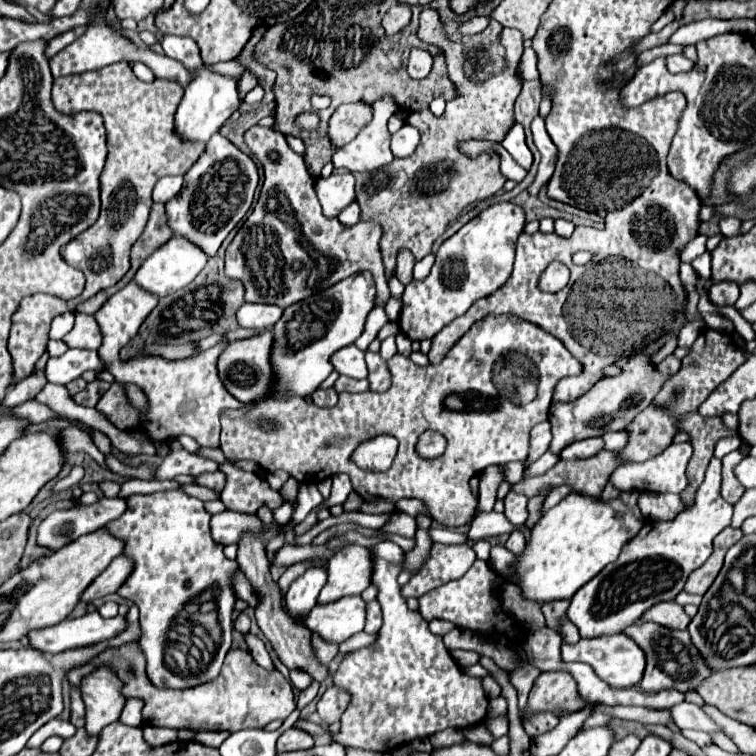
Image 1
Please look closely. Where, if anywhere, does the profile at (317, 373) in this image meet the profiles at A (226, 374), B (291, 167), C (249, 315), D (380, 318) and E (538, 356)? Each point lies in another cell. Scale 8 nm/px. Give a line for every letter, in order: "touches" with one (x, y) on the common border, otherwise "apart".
A: touches (270, 366)
B: touches (339, 281)
C: touches (279, 317)
D: touches (363, 325)
E: touches (284, 399)

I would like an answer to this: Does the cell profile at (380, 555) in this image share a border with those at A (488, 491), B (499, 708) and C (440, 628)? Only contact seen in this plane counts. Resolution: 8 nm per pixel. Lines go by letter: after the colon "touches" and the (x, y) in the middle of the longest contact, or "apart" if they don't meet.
A: apart
B: touches (487, 708)
C: touches (432, 632)

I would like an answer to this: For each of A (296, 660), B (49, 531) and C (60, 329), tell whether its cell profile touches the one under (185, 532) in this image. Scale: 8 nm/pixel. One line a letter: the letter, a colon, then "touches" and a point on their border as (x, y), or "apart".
A: touches (237, 564)
B: touches (120, 516)
C: apart

